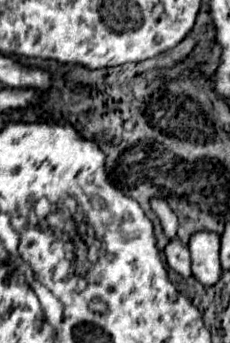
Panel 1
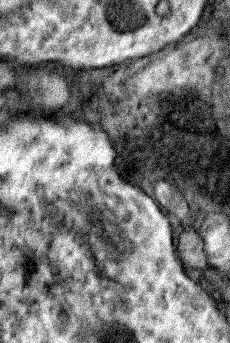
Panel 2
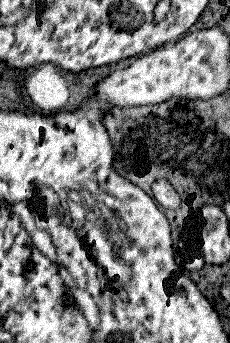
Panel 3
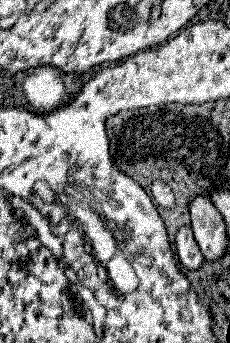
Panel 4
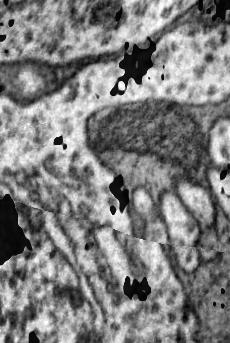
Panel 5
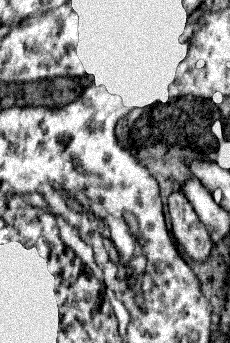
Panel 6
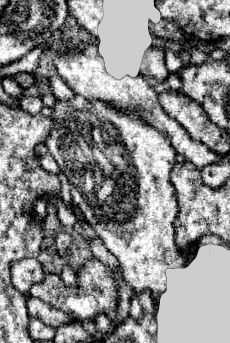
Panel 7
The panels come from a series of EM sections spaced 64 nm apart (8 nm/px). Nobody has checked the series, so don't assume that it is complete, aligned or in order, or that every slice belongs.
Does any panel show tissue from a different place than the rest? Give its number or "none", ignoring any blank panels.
7

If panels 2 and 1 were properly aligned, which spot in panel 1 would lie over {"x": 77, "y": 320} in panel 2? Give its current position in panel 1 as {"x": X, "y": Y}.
{"x": 55, "y": 319}

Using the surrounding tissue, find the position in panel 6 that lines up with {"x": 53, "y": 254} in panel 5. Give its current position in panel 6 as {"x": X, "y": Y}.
{"x": 69, "y": 261}

